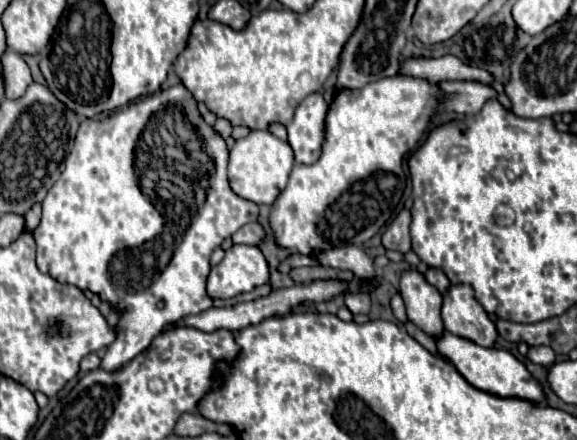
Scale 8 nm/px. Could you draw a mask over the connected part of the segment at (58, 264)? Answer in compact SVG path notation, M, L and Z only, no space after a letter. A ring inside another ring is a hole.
M174 85L174 87L170 87L170 89L166 89L166 91L158 91L158 93L154 93L154 95L150 95L150 97L146 97L146 99L140 99L140 101L136 101L136 103L130 103L128 107L124 107L122 111L118 111L118 113L114 113L112 117L108 117L108 119L104 119L104 121L96 121L96 119L84 119L82 123L80 123L80 129L78 129L78 133L76 133L76 141L74 141L74 149L72 149L72 153L68 155L68 161L66 161L66 169L64 169L64 173L60 175L60 179L54 183L54 187L48 191L48 195L46 195L46 199L44 199L44 203L42 203L42 221L40 221L40 225L38 225L38 229L33 232L33 237L36 243L36 247L38 247L38 251L36 251L36 263L38 263L38 269L42 271L42 273L46 273L46 275L50 275L52 279L56 279L56 281L60 281L60 283L70 283L70 285L76 285L78 289L88 289L88 291L92 291L92 293L96 293L102 301L108 301L116 311L122 311L122 317L120 317L120 323L118 323L118 327L116 327L116 341L112 341L112 345L108 345L108 351L106 351L106 355L104 355L104 359L102 359L102 369L106 369L106 371L116 371L116 369L120 369L122 365L126 365L130 359L134 359L138 353L142 353L150 343L152 343L152 339L156 337L156 335L160 335L162 333L162 329L166 329L170 323L176 323L176 321L180 321L180 319L184 319L184 317L188 317L188 315L198 315L198 313L202 313L202 311L206 311L206 309L210 309L212 307L212 299L206 295L206 277L208 277L208 273L210 273L210 253L226 239L226 237L232 237L242 225L246 225L246 223L252 223L252 221L256 221L258 219L258 205L256 203L252 203L252 201L246 201L246 199L242 199L242 197L238 197L232 189L230 189L230 185L228 185L228 179L226 179L226 167L228 167L228 145L226 145L226 141L224 141L224 137L214 129L214 127L210 127L204 119L202 119L202 115L200 115L200 111L198 111L198 103L196 103L196 99L192 97L192 93L188 93L188 89L184 89L184 85ZM164 105L178 105L178 107L182 107L184 109L184 113L186 113L186 121L198 131L198 135L204 139L204 143L206 143L206 147L204 147L204 143L202 143L202 139L196 135L196 131L192 129L192 127L186 127L182 121L184 121L184 117L180 115L180 119L172 119L170 117L170 113L168 111L164 111ZM166 227L170 227L170 245L172 245L172 255L170 255L170 263L166 263L166 265L158 265L158 271L156 269L150 269L150 279L148 279L148 275L142 279L136 279L136 281L120 281L120 279L116 279L116 257L118 257L118 251L132 251L134 247L140 247L144 241L150 241L150 239L154 239L156 235L162 235L164 231L166 231Z

